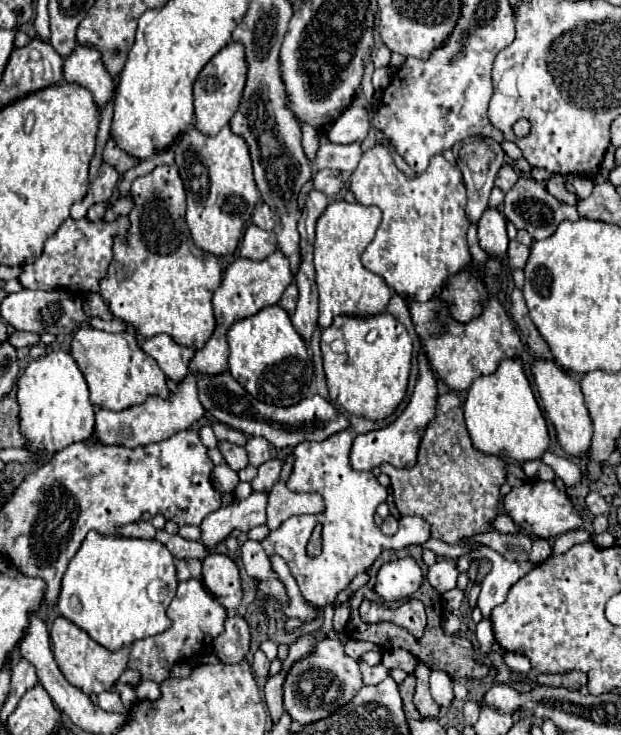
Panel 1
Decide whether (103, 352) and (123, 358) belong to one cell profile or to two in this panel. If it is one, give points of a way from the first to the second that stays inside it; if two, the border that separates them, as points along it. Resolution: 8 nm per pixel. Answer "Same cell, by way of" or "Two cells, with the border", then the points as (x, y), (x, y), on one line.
Same cell, by way of (112, 356)

